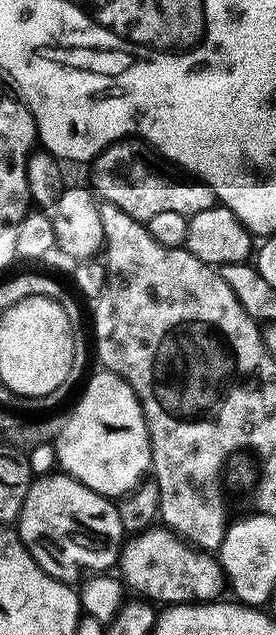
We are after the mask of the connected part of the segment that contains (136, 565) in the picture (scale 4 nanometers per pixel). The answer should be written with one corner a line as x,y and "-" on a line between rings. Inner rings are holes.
154,526
126,539
121,550
119,576
126,589
134,588
138,597
161,606
213,602
227,588
225,571
216,555
196,550
164,526

